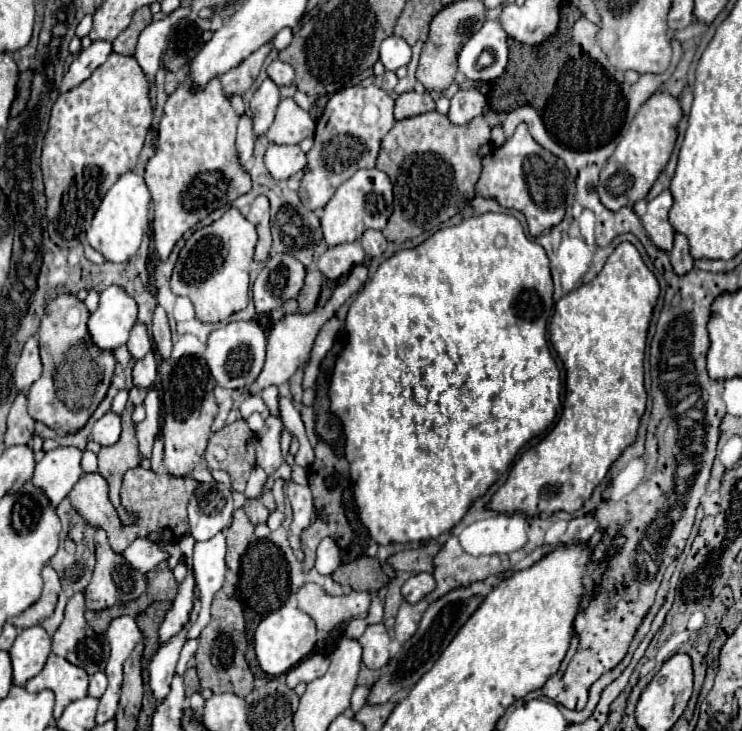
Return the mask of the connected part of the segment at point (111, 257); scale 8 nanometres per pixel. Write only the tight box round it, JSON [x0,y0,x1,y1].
[87,171,151,263]

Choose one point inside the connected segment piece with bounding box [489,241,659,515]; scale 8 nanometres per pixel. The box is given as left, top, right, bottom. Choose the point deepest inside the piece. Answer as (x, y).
(599, 330)

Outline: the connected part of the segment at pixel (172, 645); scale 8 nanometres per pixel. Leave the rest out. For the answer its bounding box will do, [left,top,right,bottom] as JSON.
[149,615,197,703]

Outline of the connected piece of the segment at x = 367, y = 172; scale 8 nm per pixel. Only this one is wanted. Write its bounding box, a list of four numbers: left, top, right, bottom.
[321,169,393,245]

